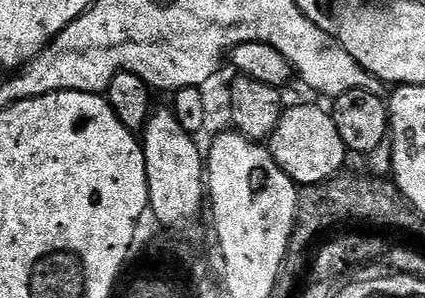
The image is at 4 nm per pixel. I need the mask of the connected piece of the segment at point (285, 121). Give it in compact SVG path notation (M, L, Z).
M293 104L282 111L279 126L267 141L269 152L277 165L288 174L298 186L306 184L322 184L342 171L347 157L347 149L343 138L339 138L339 130L335 130L335 122L328 111L316 108L313 104Z

